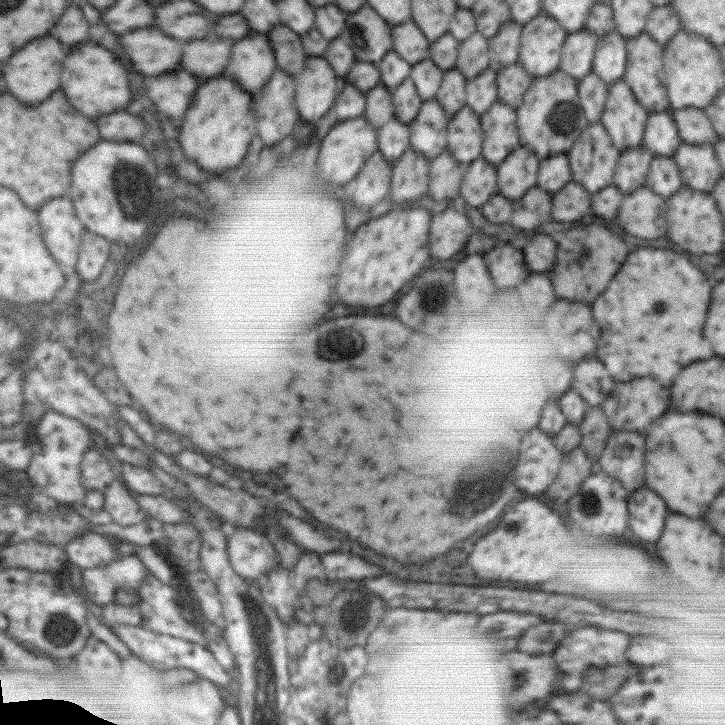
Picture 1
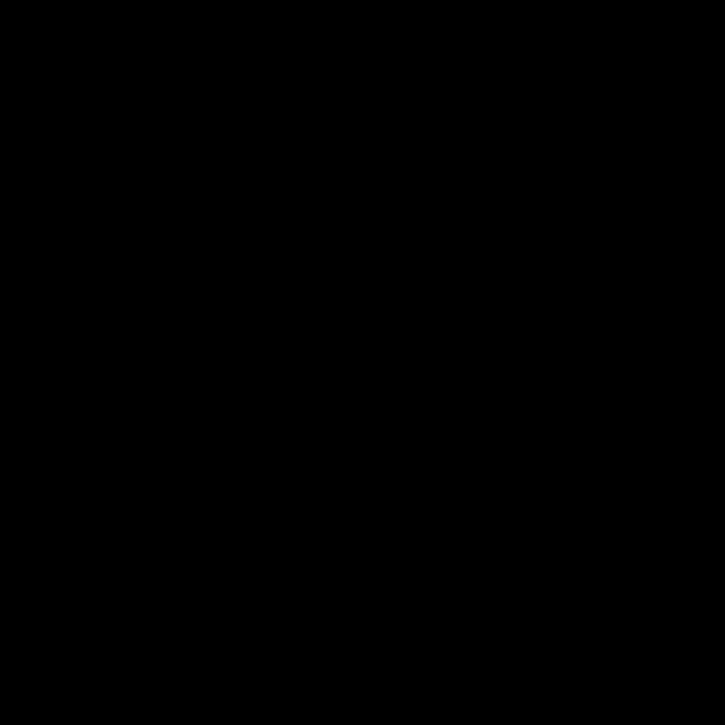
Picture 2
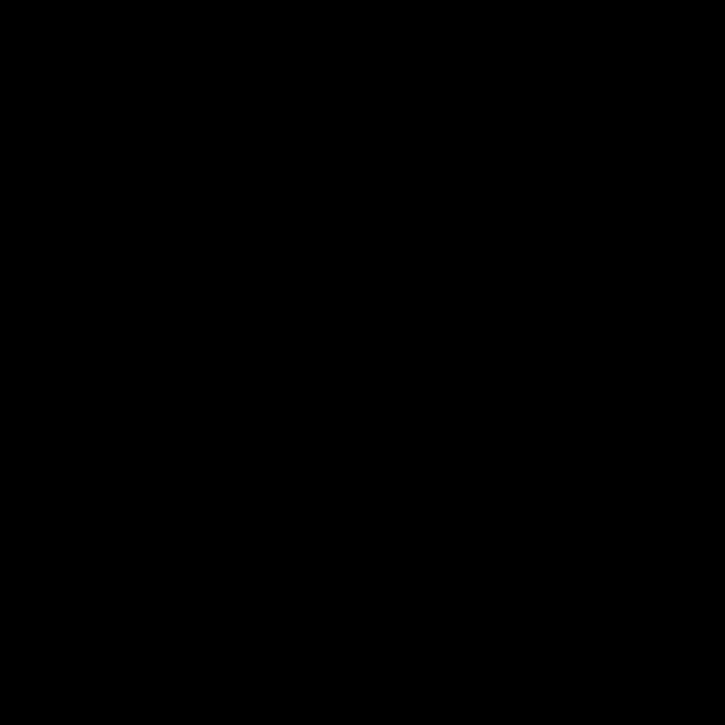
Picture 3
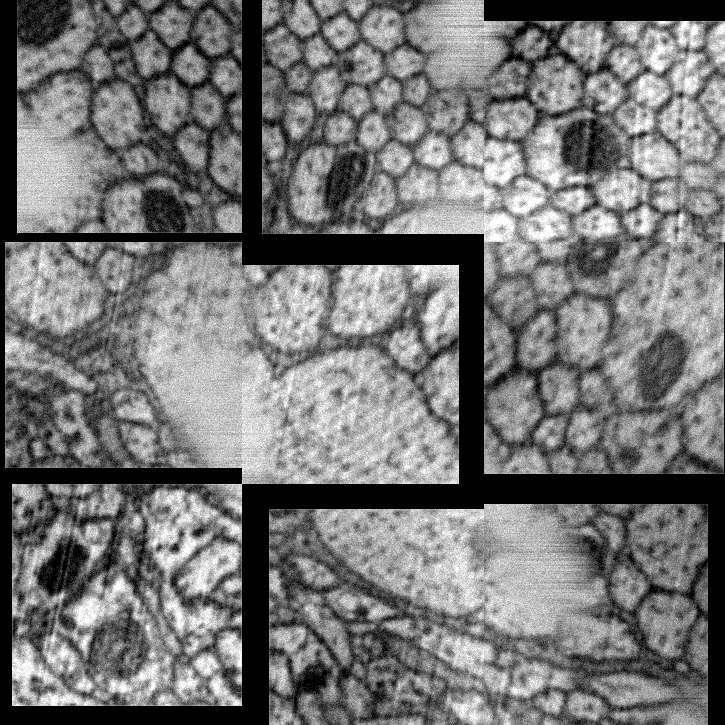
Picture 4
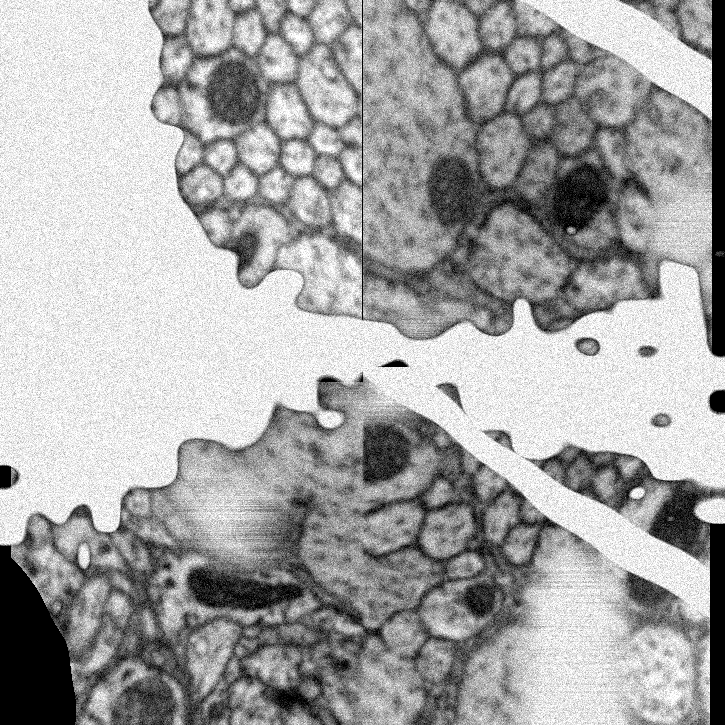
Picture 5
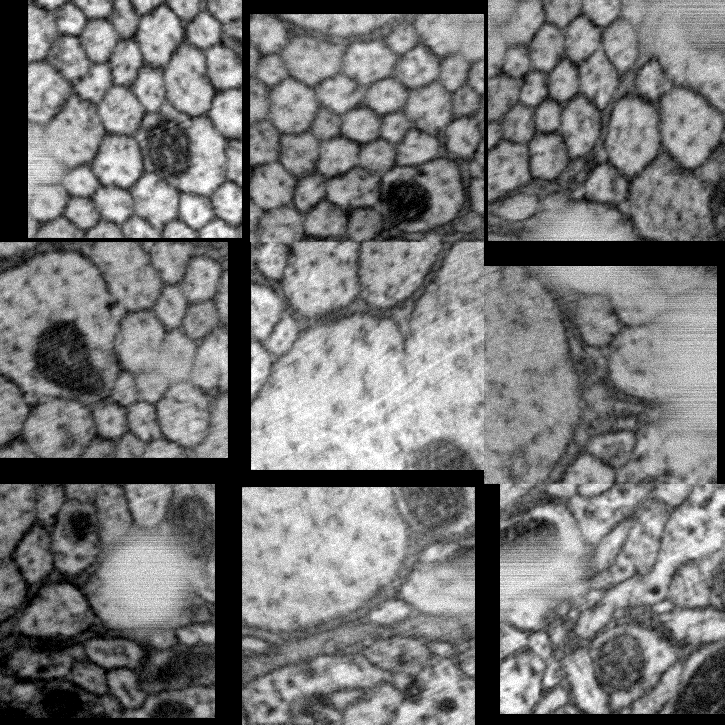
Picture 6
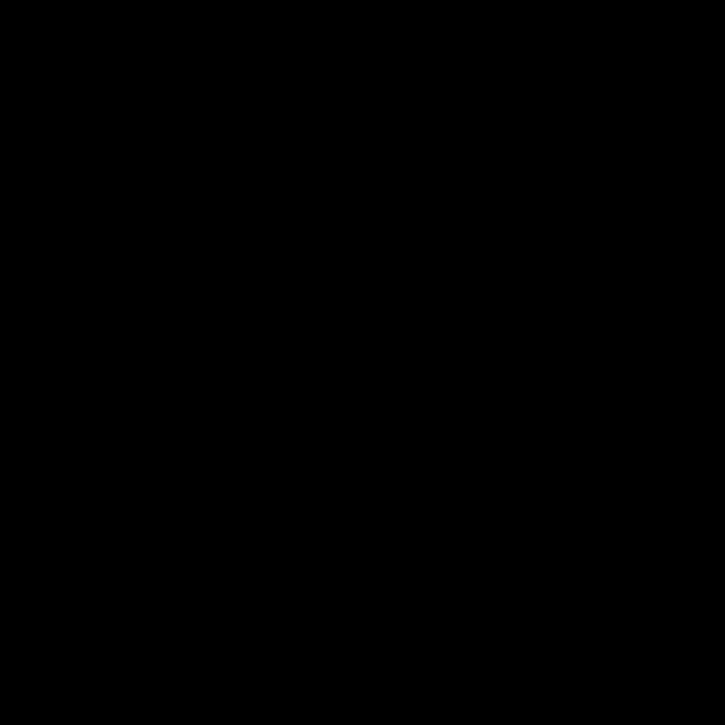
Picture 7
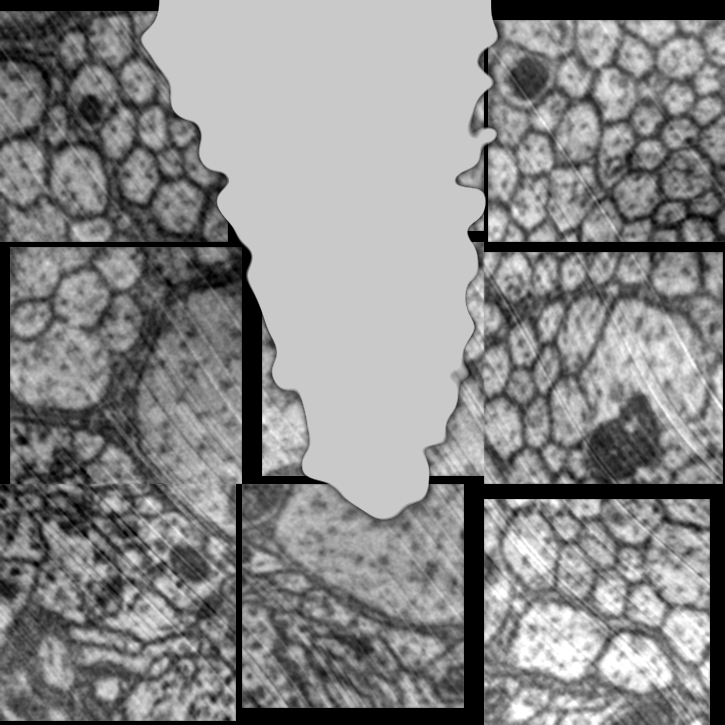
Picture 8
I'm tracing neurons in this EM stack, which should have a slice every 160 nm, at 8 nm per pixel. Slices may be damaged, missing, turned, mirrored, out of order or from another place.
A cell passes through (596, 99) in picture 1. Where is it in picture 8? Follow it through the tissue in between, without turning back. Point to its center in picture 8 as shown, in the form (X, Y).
(648, 156)

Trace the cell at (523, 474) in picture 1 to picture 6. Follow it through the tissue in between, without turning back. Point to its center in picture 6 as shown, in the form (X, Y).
(147, 489)

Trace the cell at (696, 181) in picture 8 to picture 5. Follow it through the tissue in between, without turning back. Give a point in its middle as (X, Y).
(329, 98)

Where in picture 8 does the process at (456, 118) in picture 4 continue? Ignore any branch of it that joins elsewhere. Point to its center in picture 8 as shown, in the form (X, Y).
(470, 178)

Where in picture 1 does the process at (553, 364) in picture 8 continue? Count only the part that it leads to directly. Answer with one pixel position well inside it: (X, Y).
(537, 295)

